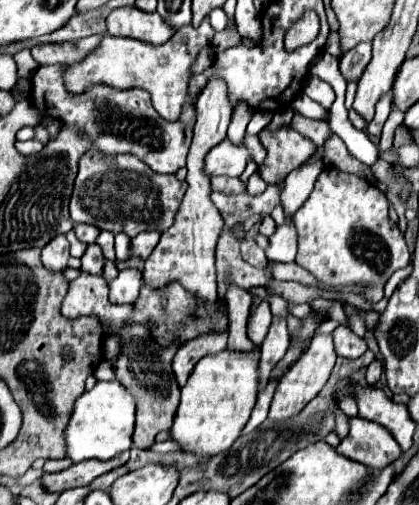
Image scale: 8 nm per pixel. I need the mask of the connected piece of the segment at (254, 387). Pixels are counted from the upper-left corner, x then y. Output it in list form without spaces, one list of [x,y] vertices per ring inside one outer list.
[[[222,351],[218,355],[202,357],[186,385],[182,387],[180,405],[170,427],[170,439],[180,445],[180,451],[194,455],[200,461],[228,451],[240,437],[244,425],[256,403],[258,393],[258,359],[260,353],[232,353]]]

